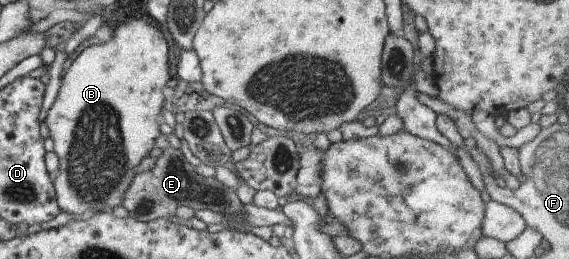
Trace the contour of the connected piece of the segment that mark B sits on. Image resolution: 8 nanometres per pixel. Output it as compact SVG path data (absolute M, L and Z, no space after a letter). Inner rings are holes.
M127 16L110 31L108 41L81 50L60 79L57 95L44 121L53 142L52 151L58 158L57 170L52 173L55 202L59 212L73 216L71 221L74 221L81 220L87 211L95 210L96 215L121 206L123 194L137 174L135 166L149 156L148 152L154 147L154 140L160 134L162 88L169 80L167 44L153 24L142 17Z

